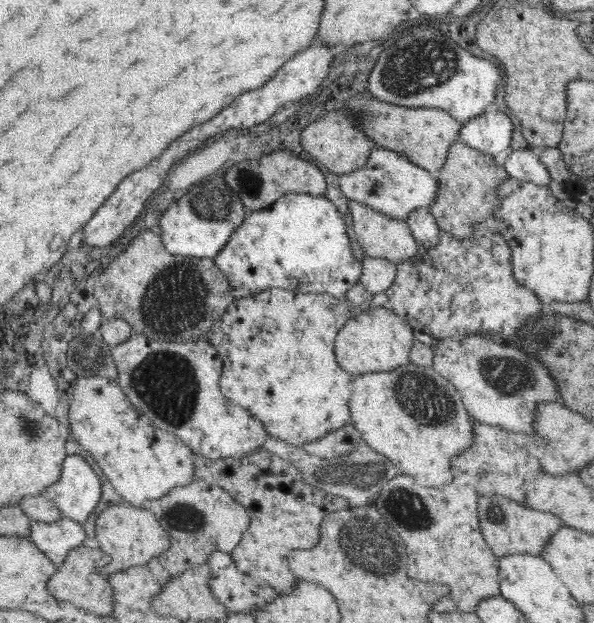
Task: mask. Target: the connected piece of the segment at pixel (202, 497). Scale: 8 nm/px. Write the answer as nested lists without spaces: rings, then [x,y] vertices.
[[[196,479],[188,485],[170,489],[170,493],[166,493],[160,499],[147,502],[160,525],[170,536],[170,547],[160,555],[160,563],[171,576],[181,575],[186,569],[194,568],[200,563],[207,563],[208,553],[212,551],[231,554],[250,525],[248,510],[226,490],[206,485]]]

